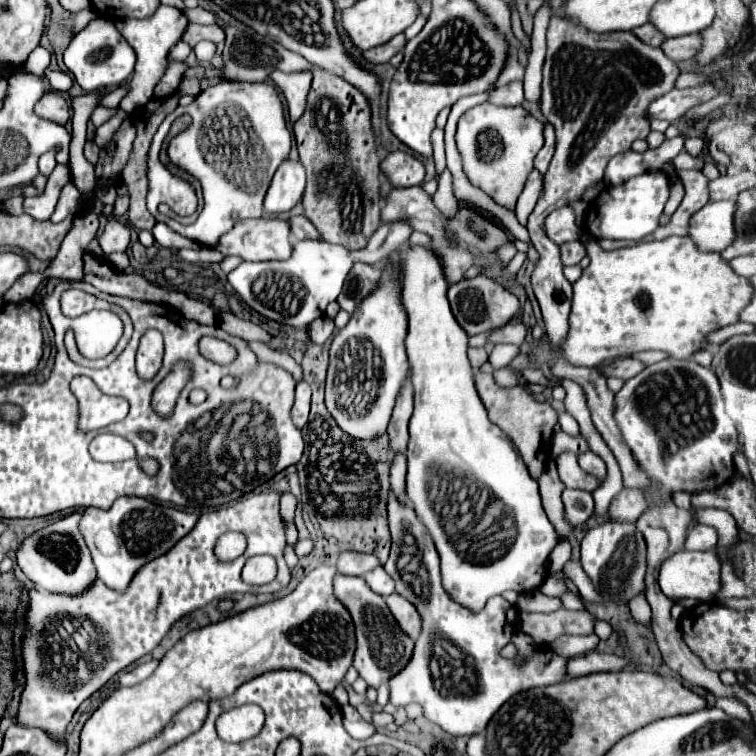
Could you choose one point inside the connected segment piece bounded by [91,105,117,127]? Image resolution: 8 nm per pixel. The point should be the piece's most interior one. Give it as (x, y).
(101, 114)

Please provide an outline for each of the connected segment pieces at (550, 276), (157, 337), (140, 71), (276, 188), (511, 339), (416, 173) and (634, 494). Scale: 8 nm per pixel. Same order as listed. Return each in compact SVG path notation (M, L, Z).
M561 15L551 17L547 27L541 111L543 117L555 127L557 149L543 179L543 195L529 215L527 229L533 247L541 255L531 283L541 305L547 337L553 349L557 349L569 333L573 289L563 275L559 245L547 239L545 231L541 231L541 221L549 215L549 211L581 199L587 187L603 179L607 161L613 155L629 151L635 139L645 139L649 135L651 129L647 107L651 101L671 91L677 77L679 67L669 63L669 59L661 55L659 47L645 45L633 33L615 31L597 35L569 23Z
M157 329L145 331L137 349L137 375L145 381L151 381L161 369L164 355L163 335Z
M159 5L157 11L151 17L145 17L145 19L119 19L119 21L115 21L115 27L137 53L137 65L135 65L135 71L133 71L133 79L129 81L129 93L119 105L123 111L133 113L135 109L145 107L147 101L151 101L153 89L155 89L155 85L159 83L159 79L163 77L163 73L167 69L165 67L167 65L167 53L181 39L183 31L187 27L187 17L183 15L183 11L177 11L175 7Z
M285 159L281 167L275 171L271 187L265 197L267 213L283 213L291 211L303 195L305 189L305 169L299 161Z
M517 323L517 325L507 325L507 327L499 329L499 331L495 331L495 333L489 337L489 341L491 341L491 343L513 343L513 345L523 345L525 335L527 335L525 325Z
M393 151L381 161L381 173L387 177L391 187L413 187L421 185L425 169L419 159L409 153Z
M623 487L623 491L617 495L617 499L611 501L607 519L615 523L637 523L637 519L649 509L647 491L641 489L629 489Z

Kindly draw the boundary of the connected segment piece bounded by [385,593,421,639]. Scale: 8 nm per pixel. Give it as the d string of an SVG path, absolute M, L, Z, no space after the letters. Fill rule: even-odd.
M397 593L385 597L385 603L387 603L391 615L395 617L397 625L401 627L401 631L407 633L411 639L417 639L417 635L421 631L417 609L407 599L401 599Z

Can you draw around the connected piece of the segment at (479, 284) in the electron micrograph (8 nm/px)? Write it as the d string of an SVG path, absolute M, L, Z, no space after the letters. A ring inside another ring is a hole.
M479 275L473 279L461 279L459 283L449 285L449 303L457 323L467 331L467 335L477 335L493 327L505 325L513 315L519 313L519 301L513 293L501 287L497 281Z

